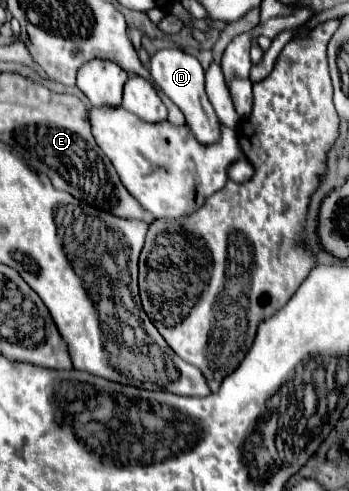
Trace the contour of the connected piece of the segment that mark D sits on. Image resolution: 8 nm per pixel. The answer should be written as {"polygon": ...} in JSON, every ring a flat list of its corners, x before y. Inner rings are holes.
{"polygon":[[161,49,151,57,149,71,151,71,151,77,155,79,155,83,161,87,161,91,183,111,185,125,191,129,193,137,201,145,217,143,221,139,221,123,217,121,217,115,213,113,213,107,207,99,205,71,203,71,201,63,195,57,191,57,179,49]]}

